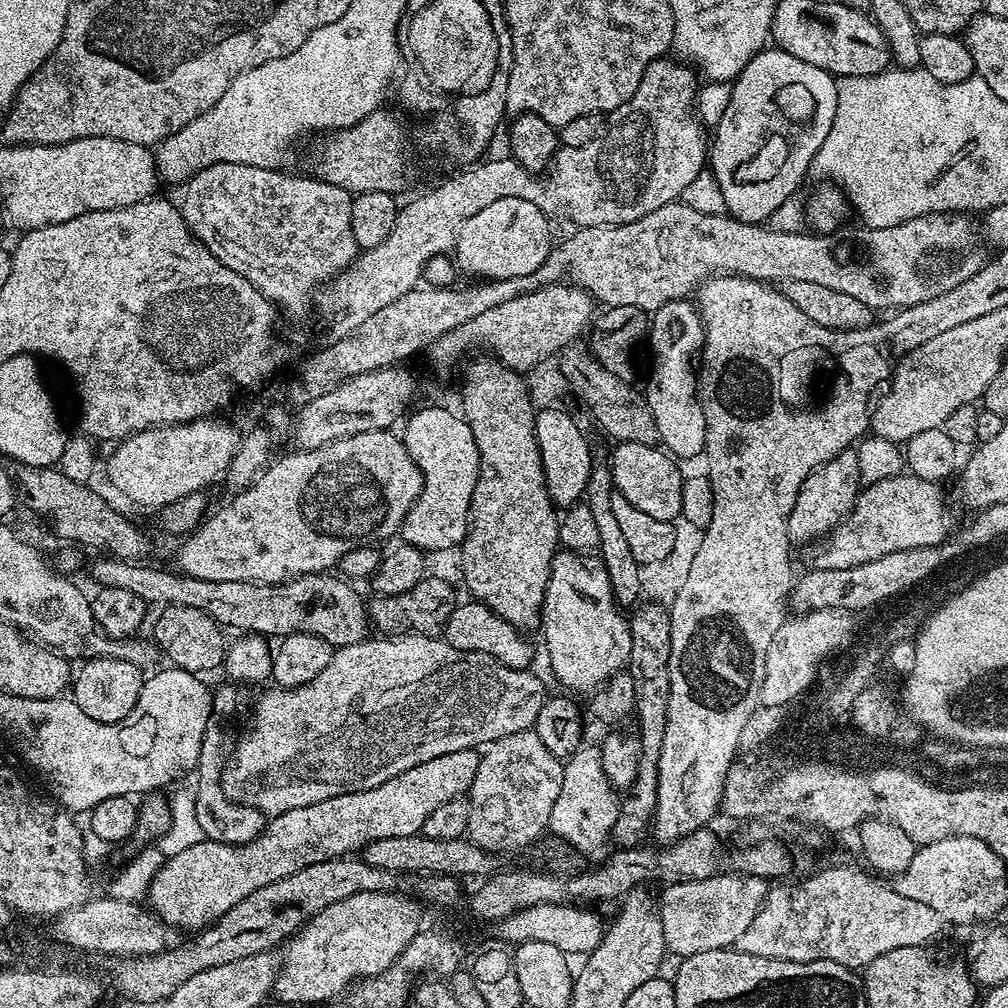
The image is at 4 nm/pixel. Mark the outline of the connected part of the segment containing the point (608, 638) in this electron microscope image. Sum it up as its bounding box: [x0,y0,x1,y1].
[538,551,630,694]

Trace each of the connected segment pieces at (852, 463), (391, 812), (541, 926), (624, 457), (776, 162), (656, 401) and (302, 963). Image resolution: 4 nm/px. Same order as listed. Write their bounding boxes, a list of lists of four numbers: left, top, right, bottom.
[[788,450,861,546],[147,748,480,930],[495,902,606,954],[610,440,686,521],[710,46,838,224],[642,298,706,458],[274,890,422,1004]]

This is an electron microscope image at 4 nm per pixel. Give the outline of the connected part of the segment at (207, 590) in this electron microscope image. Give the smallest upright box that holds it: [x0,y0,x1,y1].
[92,554,370,649]

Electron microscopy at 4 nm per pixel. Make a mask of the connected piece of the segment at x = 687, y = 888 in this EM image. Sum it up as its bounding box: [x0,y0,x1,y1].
[658,874,769,958]

